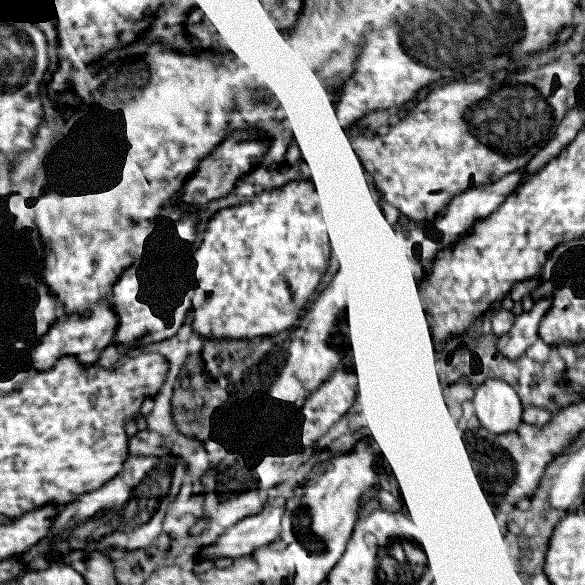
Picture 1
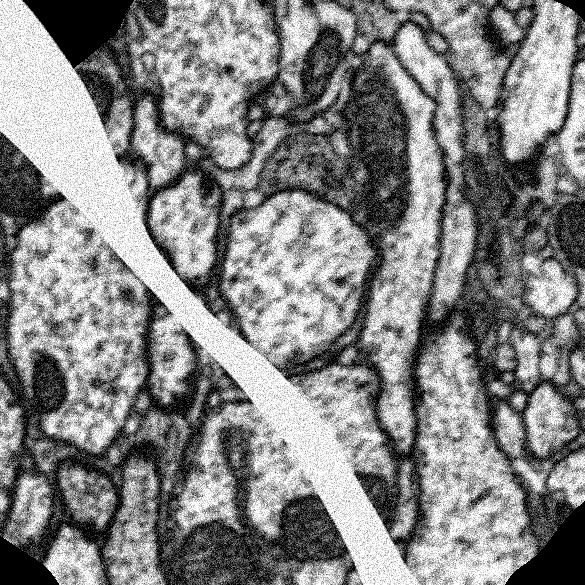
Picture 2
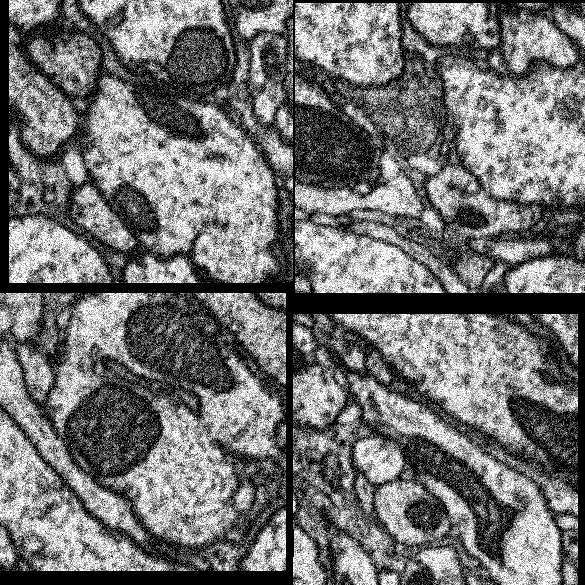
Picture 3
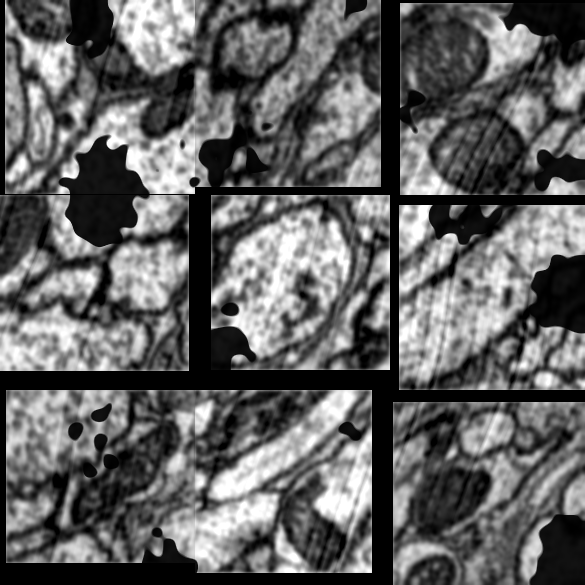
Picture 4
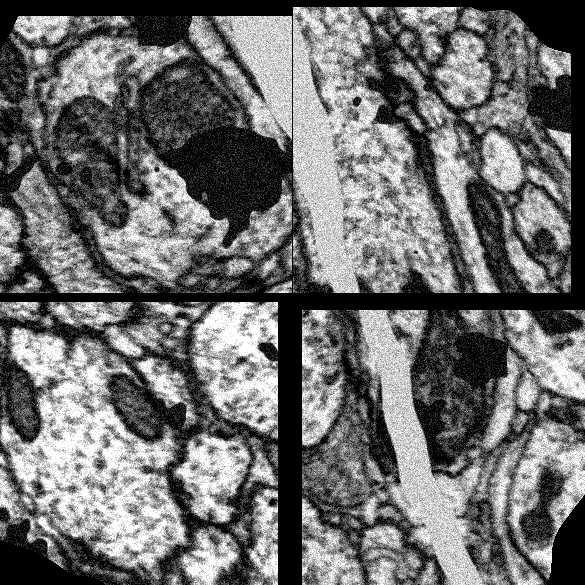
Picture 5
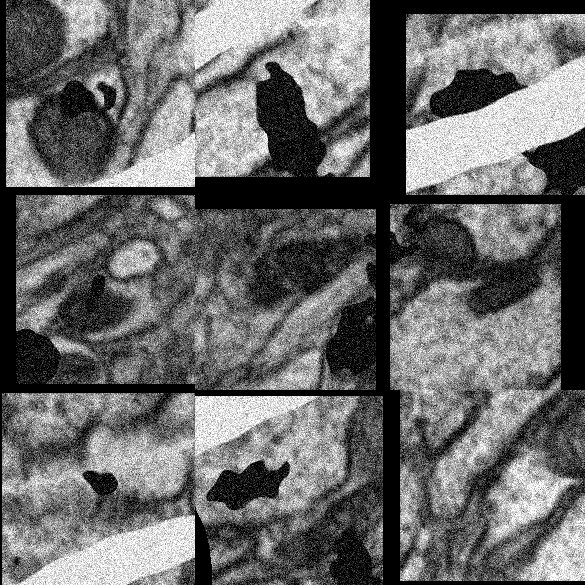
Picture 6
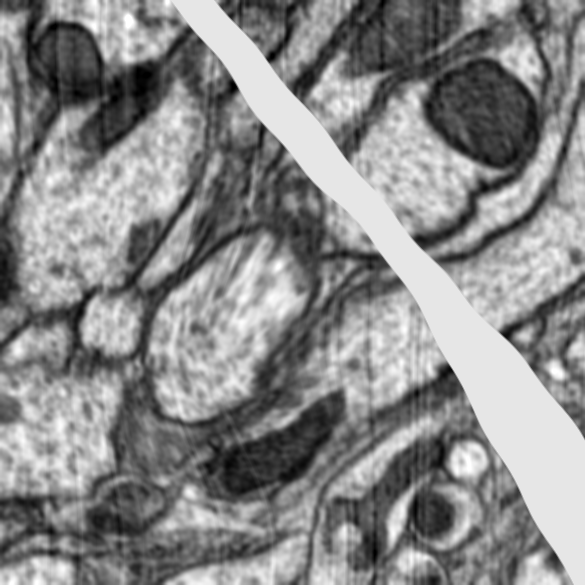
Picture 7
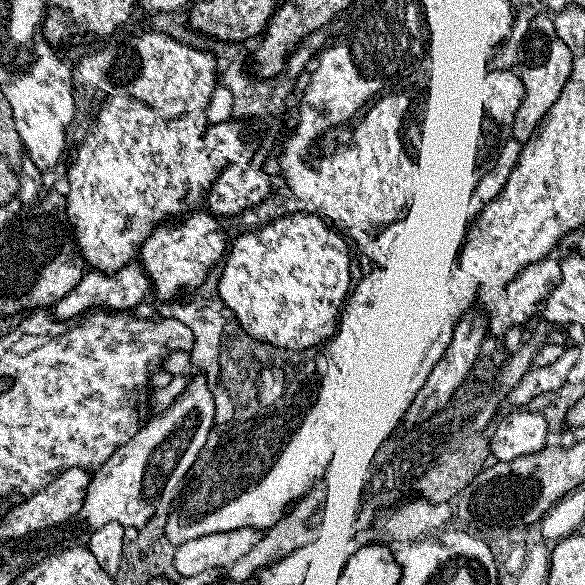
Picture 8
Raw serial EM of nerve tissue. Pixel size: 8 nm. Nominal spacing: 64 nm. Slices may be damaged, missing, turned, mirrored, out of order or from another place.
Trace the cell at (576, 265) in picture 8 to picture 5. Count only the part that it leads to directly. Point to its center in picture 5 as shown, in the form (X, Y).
(466, 76)

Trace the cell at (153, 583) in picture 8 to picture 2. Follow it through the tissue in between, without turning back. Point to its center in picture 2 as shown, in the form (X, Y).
(481, 62)

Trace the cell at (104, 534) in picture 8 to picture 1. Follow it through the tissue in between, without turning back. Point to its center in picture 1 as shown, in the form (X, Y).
(100, 577)

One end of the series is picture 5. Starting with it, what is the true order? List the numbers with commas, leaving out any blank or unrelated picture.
5, 3, 7, 6, 4, 1, 2, 8

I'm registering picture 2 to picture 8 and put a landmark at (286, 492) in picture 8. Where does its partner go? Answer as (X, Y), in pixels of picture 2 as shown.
(435, 127)

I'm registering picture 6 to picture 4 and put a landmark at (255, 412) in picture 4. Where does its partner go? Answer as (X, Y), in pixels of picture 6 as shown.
(294, 261)

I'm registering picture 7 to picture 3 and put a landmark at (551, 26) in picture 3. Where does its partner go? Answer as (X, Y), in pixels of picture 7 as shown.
(19, 336)

